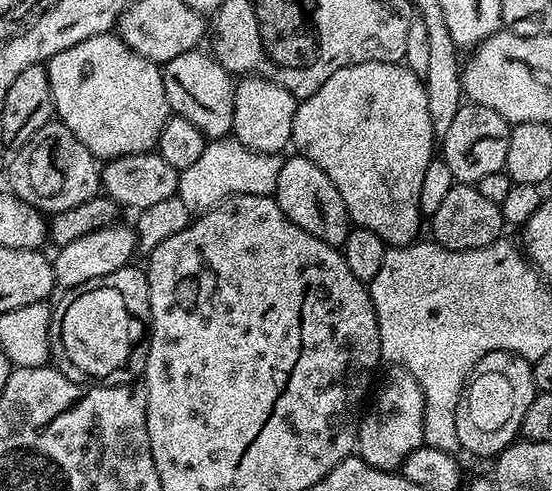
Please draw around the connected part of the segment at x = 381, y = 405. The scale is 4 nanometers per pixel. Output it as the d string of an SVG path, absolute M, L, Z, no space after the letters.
M392 370L392 375L383 383L379 392L374 392L370 400L371 408L359 420L359 437L357 440L358 458L371 467L382 471L395 471L402 468L405 457L413 453L413 449L424 446L423 414L425 401L421 393L421 385L417 385L408 371Z

